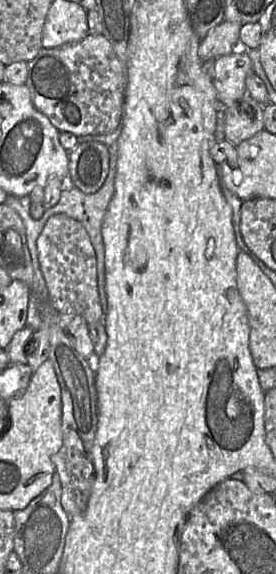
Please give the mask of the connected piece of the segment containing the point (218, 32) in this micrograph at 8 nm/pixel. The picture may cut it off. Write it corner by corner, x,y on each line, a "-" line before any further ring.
222,21
211,29
201,40
198,49
200,59
205,61
231,54
239,39
241,26
238,22

